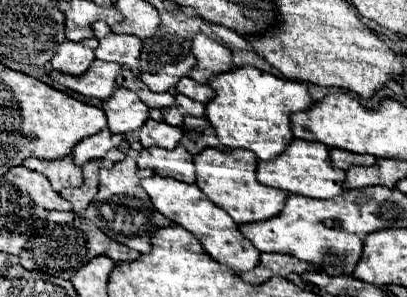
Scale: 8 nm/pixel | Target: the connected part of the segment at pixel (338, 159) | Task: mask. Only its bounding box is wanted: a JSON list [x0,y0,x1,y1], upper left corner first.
[330,148,376,170]

